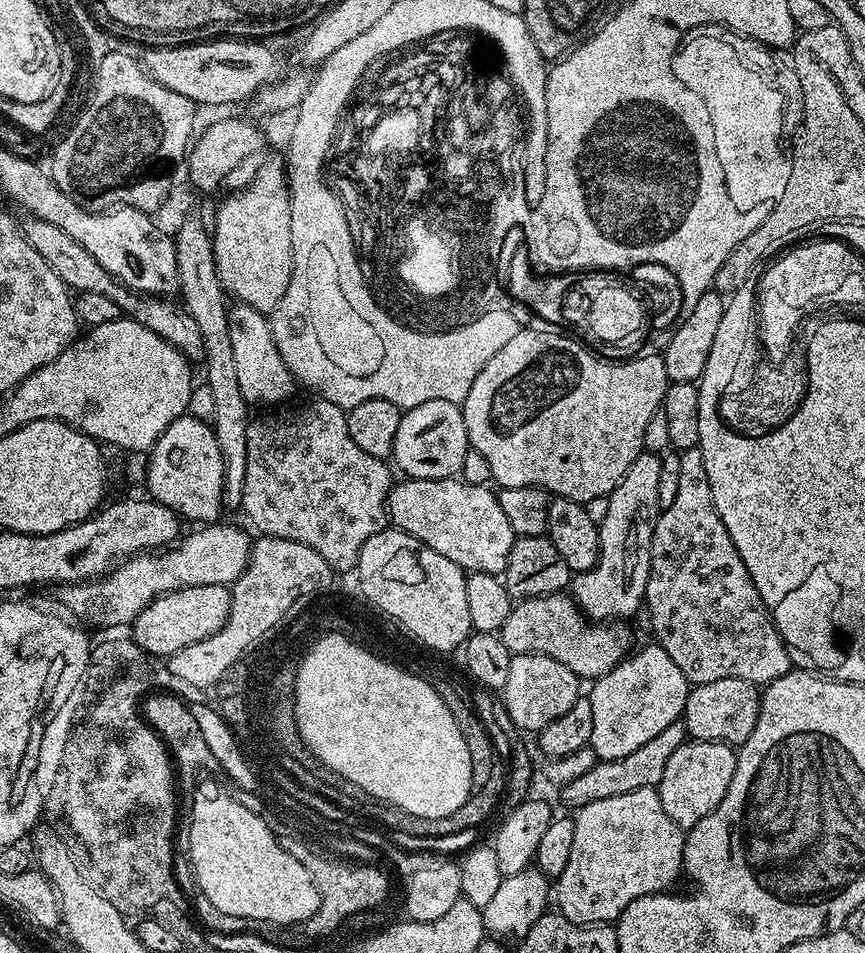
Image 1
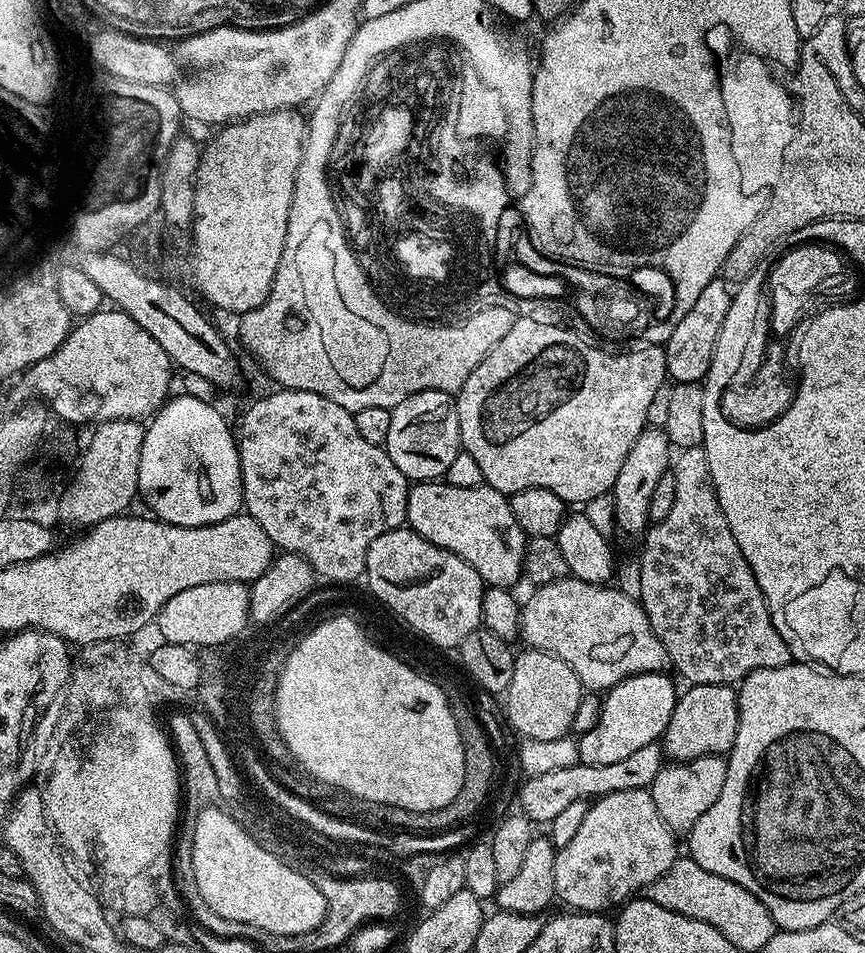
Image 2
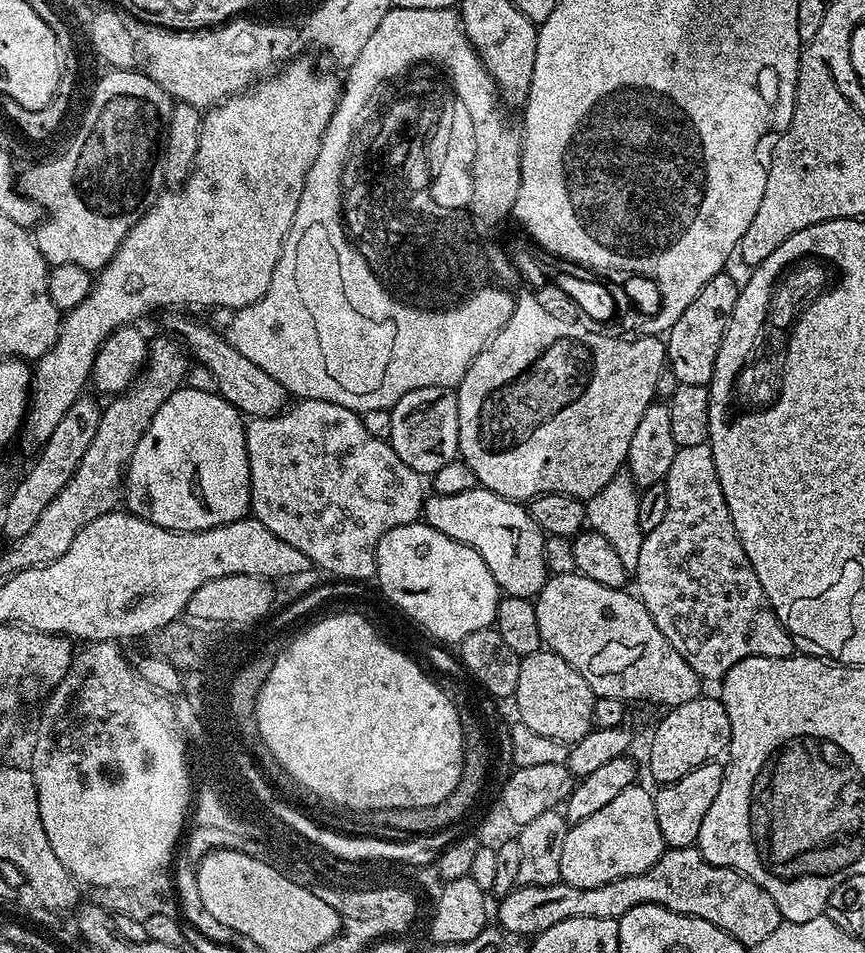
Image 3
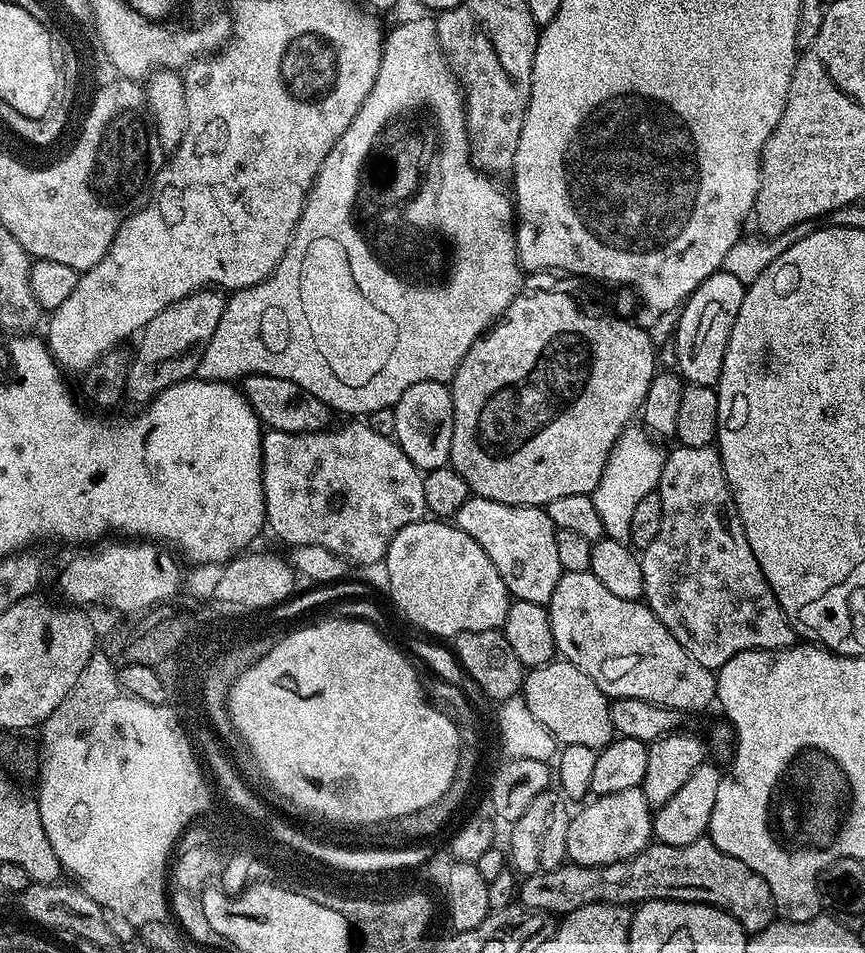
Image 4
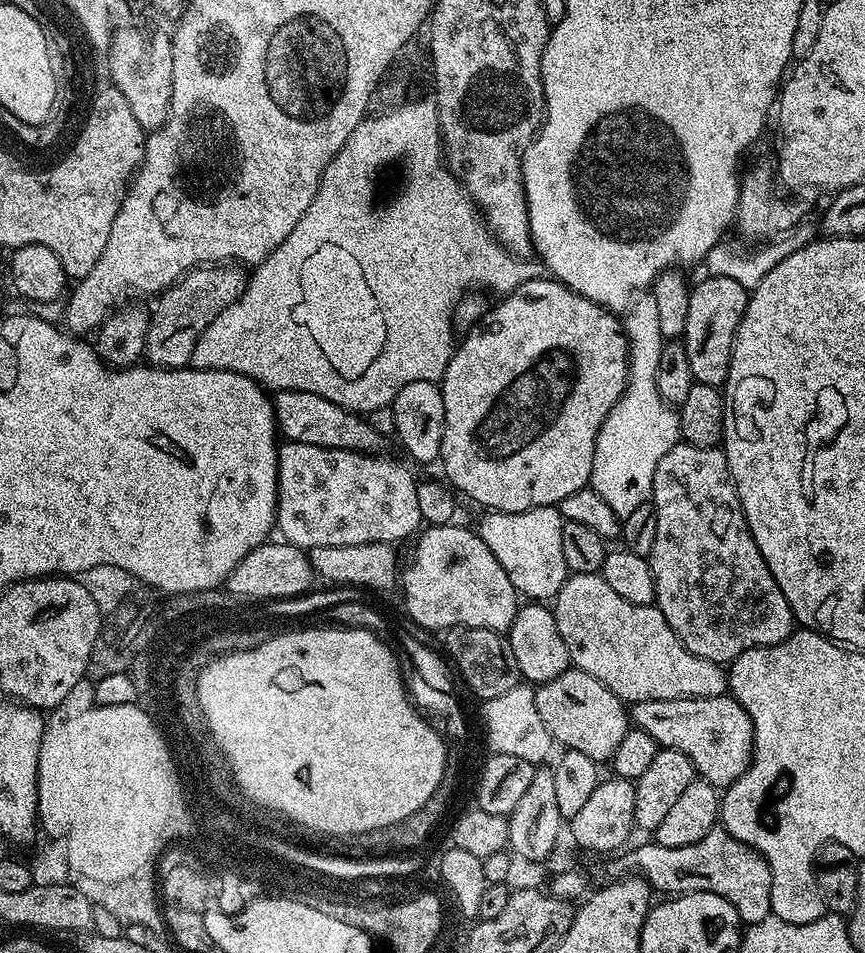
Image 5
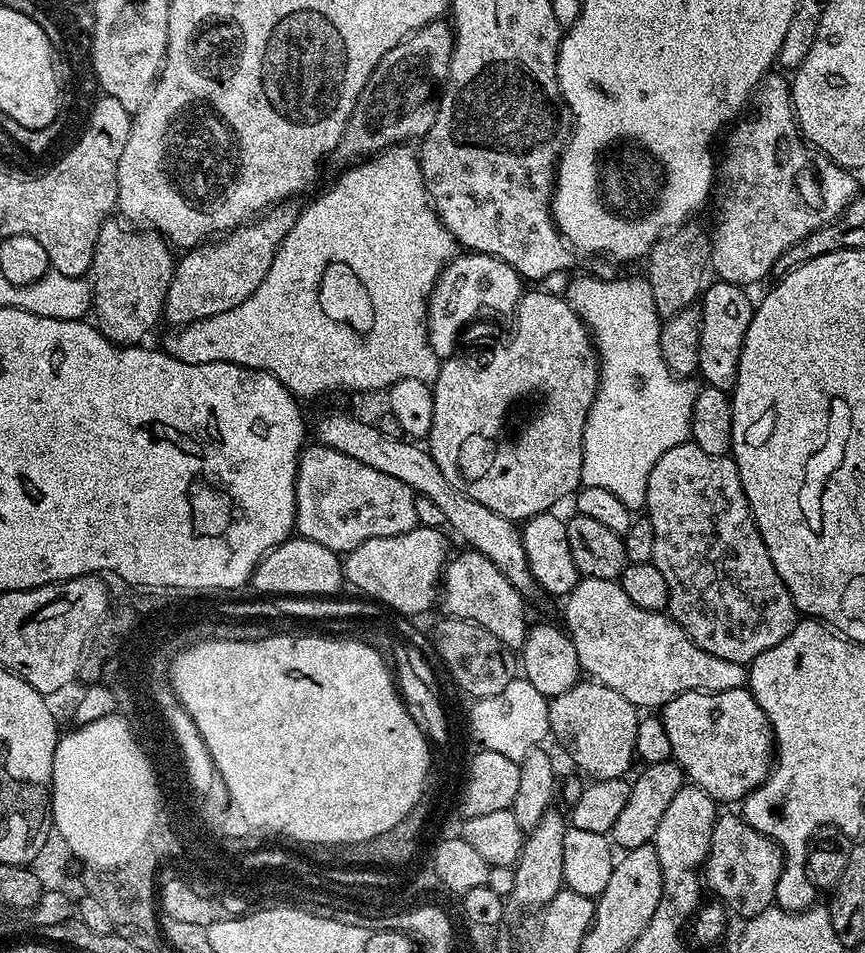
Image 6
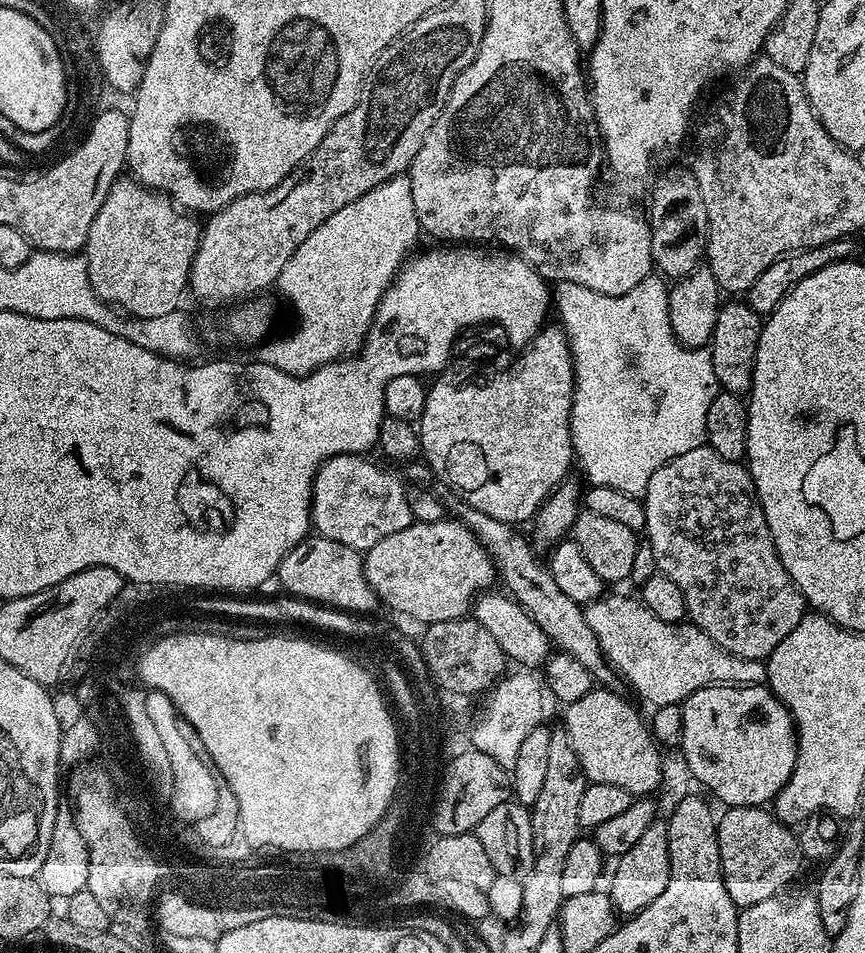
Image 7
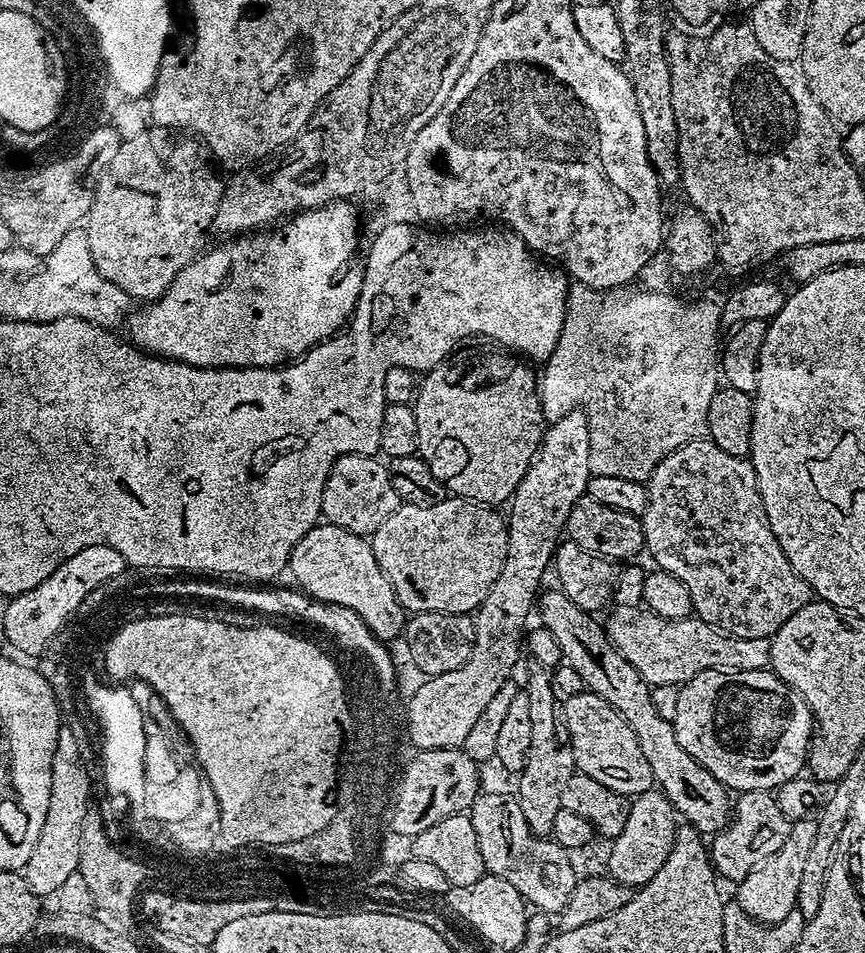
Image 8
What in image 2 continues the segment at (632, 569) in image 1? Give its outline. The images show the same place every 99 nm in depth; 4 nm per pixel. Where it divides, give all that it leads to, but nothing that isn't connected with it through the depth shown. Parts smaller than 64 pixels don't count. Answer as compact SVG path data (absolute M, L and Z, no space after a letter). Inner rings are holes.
M645 426L642 434L638 434L638 438L634 438L634 446L630 446L630 454L626 454L626 462L622 466L622 470L618 470L618 478L610 493L621 533L624 531L628 536L638 535L637 537L639 537L649 527L650 498L654 495L654 490L662 478L662 474L670 471L673 460L674 447L669 442L663 428Z

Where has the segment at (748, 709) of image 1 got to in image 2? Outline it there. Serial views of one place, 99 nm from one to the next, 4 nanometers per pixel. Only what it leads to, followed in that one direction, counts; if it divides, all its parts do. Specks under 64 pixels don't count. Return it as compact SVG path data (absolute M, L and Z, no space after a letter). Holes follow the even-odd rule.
M693 684L677 695L662 743L669 761L693 760L703 756L724 756L732 751L738 734L737 689L731 684Z

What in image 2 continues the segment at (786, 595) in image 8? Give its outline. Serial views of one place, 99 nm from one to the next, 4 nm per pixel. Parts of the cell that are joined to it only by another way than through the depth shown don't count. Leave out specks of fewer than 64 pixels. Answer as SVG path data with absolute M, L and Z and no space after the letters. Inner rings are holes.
M701 446L681 451L670 471L674 474L674 503L666 518L655 521L647 529L643 537L644 549L638 553L638 559L642 574L639 602L650 618L654 634L658 634L662 646L666 646L671 667L676 667L689 685L736 686L754 670L793 663L789 641L774 626L758 578L754 578L750 562L742 558L742 550L738 550L738 542L734 542L734 534L730 534L730 522L726 522L726 514L722 514L722 506L718 506L706 450Z

